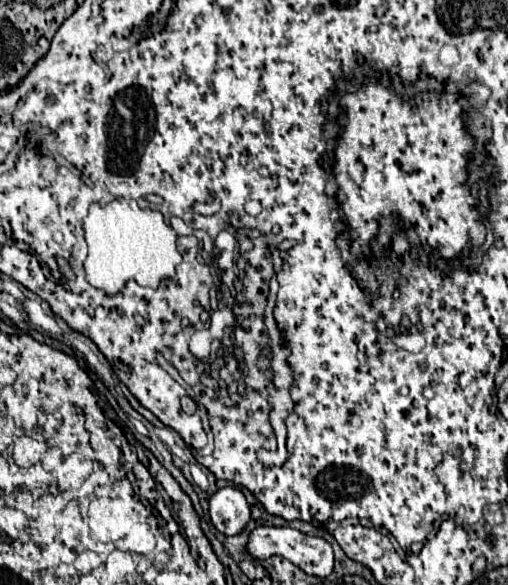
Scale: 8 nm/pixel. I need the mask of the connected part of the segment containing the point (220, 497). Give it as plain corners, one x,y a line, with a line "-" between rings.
219,488
209,498
209,516
215,528
225,536
235,536
245,530
251,520
249,504
239,488

